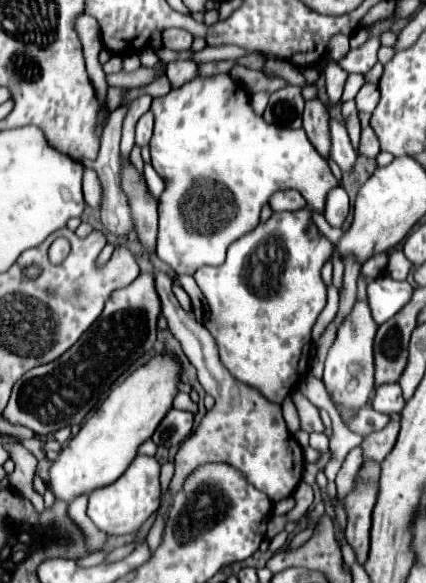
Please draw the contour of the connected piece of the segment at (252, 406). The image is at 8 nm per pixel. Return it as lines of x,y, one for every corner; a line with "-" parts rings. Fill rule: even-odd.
157,271
155,285
157,285
159,299
161,299
161,309
169,323
171,333
181,343
187,359
195,365
199,383
203,385
205,393
213,395
215,399
215,407
207,411
201,425
191,433
191,437
187,437
181,443
175,455
175,475
169,483
171,495
183,489
183,481
187,481
187,477
197,467
205,463
227,463
239,469
243,477
251,485
255,485
255,489
259,489
261,493
267,493
271,503
291,497
303,477
305,459
303,459
301,445
285,427
281,405
267,401
257,389
243,385
241,381
235,381
235,377
231,377
227,369
223,369
219,355
217,355
217,345
211,333
203,329
203,325
195,321
193,315
181,309
179,301
175,299
171,291
173,281
169,275

